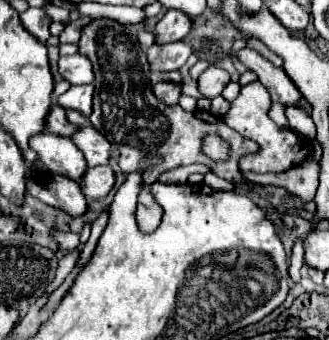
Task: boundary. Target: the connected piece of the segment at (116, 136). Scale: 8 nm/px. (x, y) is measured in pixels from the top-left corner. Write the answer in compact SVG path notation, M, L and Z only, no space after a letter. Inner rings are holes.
M92 18L82 28L78 48L80 48L80 54L90 58L90 62L94 64L94 74L96 74L94 104L92 104L92 114L88 120L112 144L122 146L122 148L118 148L122 172L126 172L126 174L134 172L138 168L140 158L144 158L146 154L158 152L164 156L164 162L160 166L146 170L142 174L144 192L140 192L140 196L138 196L138 210L136 210L136 220L138 220L138 226L142 232L154 232L162 218L163 210L150 194L150 186L158 180L158 174L184 166L188 162L190 164L202 162L202 164L208 164L214 174L218 174L230 182L242 180L236 162L240 156L256 153L259 146L254 141L241 136L226 125L222 118L218 118L210 112L204 112L204 110L186 112L178 104L166 106L164 102L160 102L150 88L150 80L148 80L150 64L146 60L146 54L142 52L138 40L136 40L136 34L128 26L124 26L116 20L110 20L110 18ZM208 134L216 134L226 144L230 144L232 152L228 154L228 160L216 164L206 154L202 154L202 140Z

